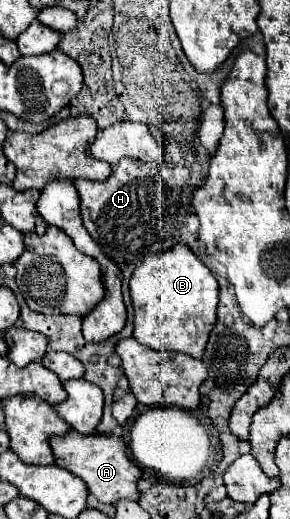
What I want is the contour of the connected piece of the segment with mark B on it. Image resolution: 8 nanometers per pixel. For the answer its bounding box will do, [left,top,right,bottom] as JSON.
[130,243,218,357]

